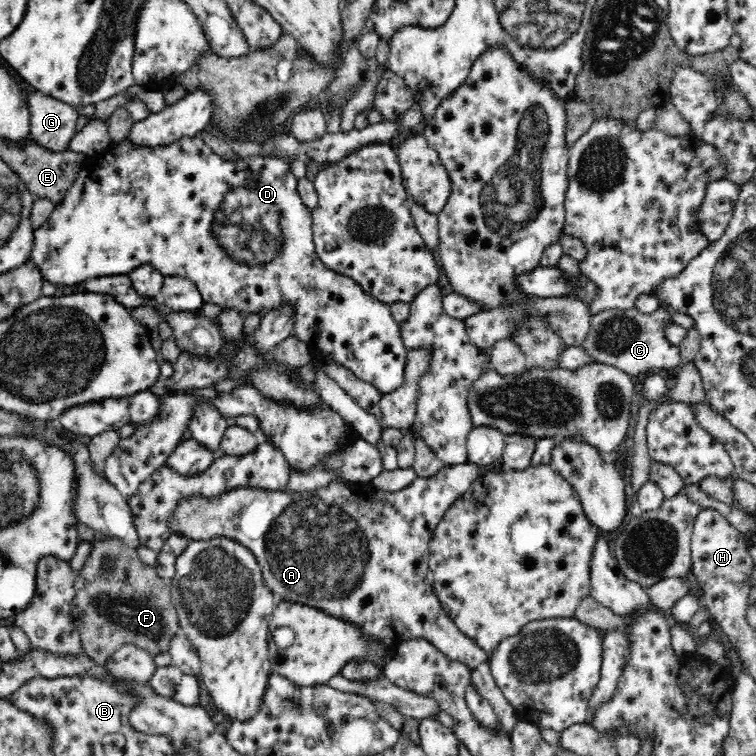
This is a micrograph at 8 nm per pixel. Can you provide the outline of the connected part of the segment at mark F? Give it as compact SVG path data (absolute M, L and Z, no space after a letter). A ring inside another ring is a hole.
M114 537L94 539L89 542L89 546L90 550L86 553L84 564L77 572L80 578L76 578L76 592L71 605L71 614L76 622L83 652L102 666L108 664L108 660L120 646L137 646L148 651L153 657L168 652L172 635L180 630L176 611L169 600L171 579L156 577L153 566L140 562L135 549L120 539ZM106 558L112 560L110 572L103 572L101 568L102 561Z

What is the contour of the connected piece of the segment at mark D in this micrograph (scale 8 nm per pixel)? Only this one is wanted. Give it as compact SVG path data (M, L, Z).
M200 136L180 137L167 145L158 146L136 145L128 139L124 139L113 147L106 145L102 150L85 157L82 170L78 172L76 180L66 190L64 200L52 211L49 220L33 232L31 258L42 272L45 281L52 282L57 286L62 284L77 285L90 278L128 275L132 270L147 264L164 277L181 277L194 282L198 291L201 292L204 304L217 304L222 311L235 310L244 319L252 316L252 314L264 317L268 312L278 310L280 306L281 308L289 308L292 319L291 336L298 338L299 342L310 348L318 366L326 364L326 360L330 358L329 362L343 366L358 380L374 385L381 393L396 390L402 384L403 368L406 354L408 354L408 351L404 349L402 338L400 338L398 322L392 316L388 304L376 300L371 294L364 291L358 283L348 277L338 275L338 273L328 269L325 264L322 264L314 247L311 209L306 206L300 193L298 193L298 179L291 171L291 165L276 157L235 155L232 159L226 159L212 151L212 148L207 146L200 139Z

